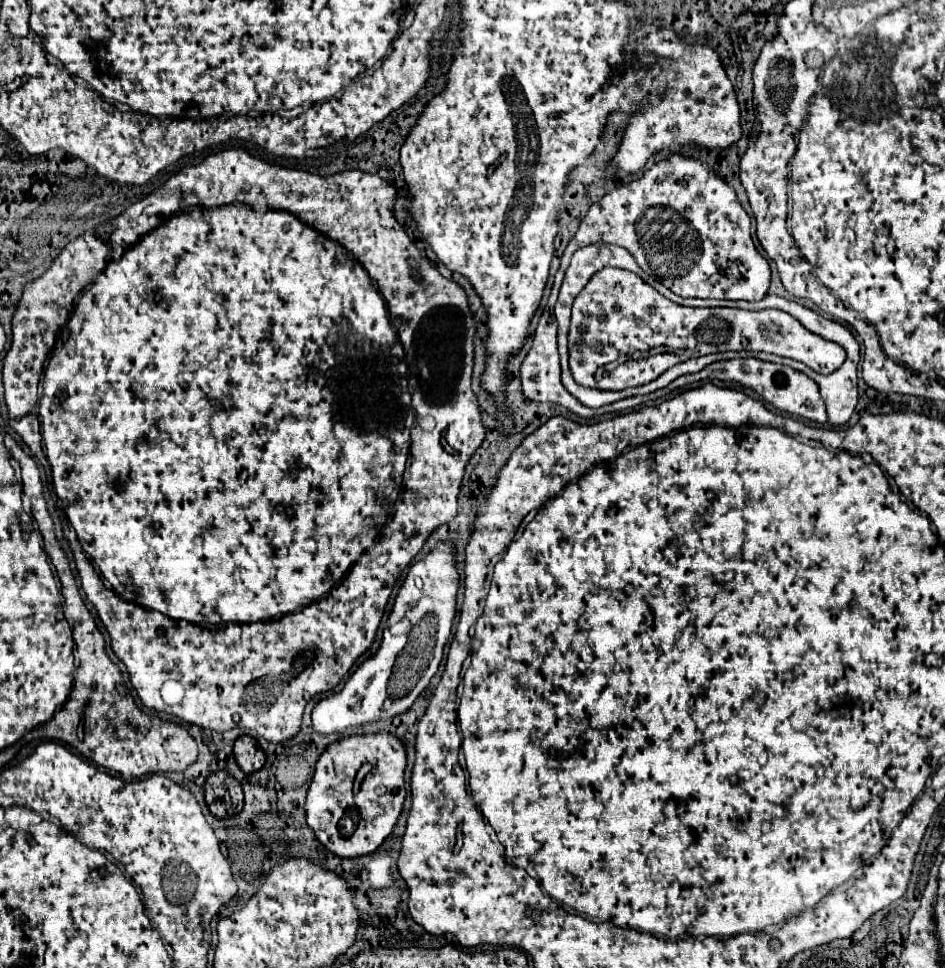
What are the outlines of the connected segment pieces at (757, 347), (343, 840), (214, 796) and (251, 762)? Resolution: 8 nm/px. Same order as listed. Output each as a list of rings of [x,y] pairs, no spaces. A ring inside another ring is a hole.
[[[611,268],[599,270],[589,284],[577,294],[573,302],[571,332],[569,332],[569,366],[577,384],[597,390],[623,390],[629,386],[641,386],[659,378],[671,366],[685,362],[689,358],[727,352],[727,350],[751,350],[751,352],[769,352],[785,358],[799,360],[811,366],[819,374],[835,372],[845,362],[845,350],[821,336],[815,336],[805,326],[801,326],[793,316],[779,310],[761,310],[745,312],[735,308],[685,308],[673,304],[661,296],[653,286],[643,282],[637,274]]]
[[[373,732],[373,734],[355,734],[341,738],[325,748],[325,752],[319,756],[315,764],[315,774],[309,786],[307,794],[307,824],[311,830],[315,830],[317,840],[331,850],[333,854],[341,858],[353,858],[353,856],[365,856],[371,854],[381,842],[391,834],[393,826],[397,824],[397,818],[403,810],[405,802],[405,768],[407,768],[407,754],[405,744],[391,732]],[[369,762],[371,772],[357,782],[357,770]]]
[[[215,770],[205,780],[205,802],[213,816],[233,818],[243,808],[241,784],[227,770]]]
[[[239,736],[235,740],[235,758],[237,758],[237,764],[241,766],[243,772],[247,774],[253,774],[257,772],[263,764],[265,764],[265,752],[261,750],[261,746],[257,744],[255,738],[251,736]]]

